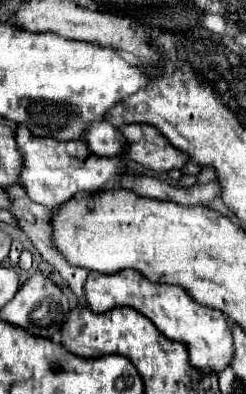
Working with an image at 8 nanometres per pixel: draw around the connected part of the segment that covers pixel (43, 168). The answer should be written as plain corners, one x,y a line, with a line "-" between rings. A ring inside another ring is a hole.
26,127
16,129
16,139
24,159
22,185
34,203
40,203
48,209
56,209
72,197
100,193
108,185
116,185
116,179
128,171
128,165
122,157
98,157
86,149
84,141
58,143
48,137
34,137

